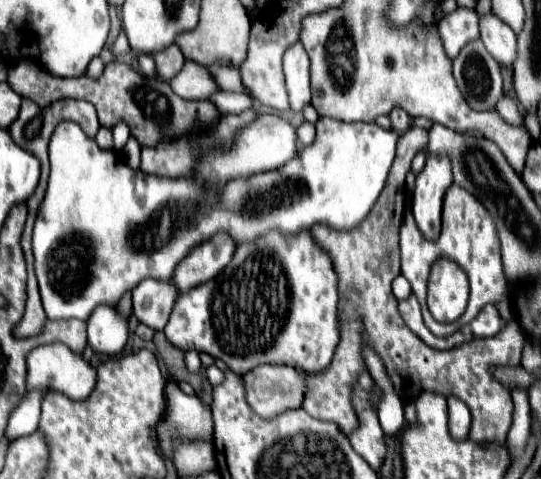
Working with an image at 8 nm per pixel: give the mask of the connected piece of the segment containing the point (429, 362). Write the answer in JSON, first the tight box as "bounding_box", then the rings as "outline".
{"bounding_box":[304,127,524,443],"outline":[[[410,127],[398,141],[398,151],[396,151],[396,159],[394,159],[394,165],[388,173],[388,181],[376,201],[376,205],[372,207],[370,215],[366,217],[366,221],[362,221],[360,227],[354,227],[350,231],[338,231],[338,229],[330,229],[328,225],[314,225],[312,227],[312,235],[316,239],[316,243],[326,249],[334,261],[334,269],[338,273],[338,279],[340,279],[340,305],[338,305],[338,315],[340,315],[340,343],[336,347],[336,353],[334,353],[334,359],[330,363],[330,367],[324,371],[324,373],[318,373],[318,375],[306,375],[308,379],[308,393],[306,393],[306,399],[304,399],[304,409],[306,413],[310,413],[314,419],[320,419],[320,421],[334,421],[338,427],[342,427],[342,431],[348,435],[352,433],[356,427],[358,427],[358,417],[354,413],[354,407],[350,403],[350,393],[352,393],[352,387],[354,387],[354,381],[358,379],[358,373],[362,371],[362,367],[366,369],[364,365],[364,359],[360,355],[360,349],[362,349],[362,339],[366,339],[374,349],[376,353],[384,359],[384,365],[386,365],[386,371],[394,383],[394,389],[400,397],[404,399],[414,399],[418,393],[422,391],[436,391],[436,393],[442,393],[442,395],[456,395],[460,397],[468,407],[470,407],[470,413],[472,413],[472,429],[470,429],[470,439],[476,441],[476,443],[506,443],[506,435],[508,435],[508,429],[510,429],[510,423],[512,423],[512,411],[514,411],[514,405],[512,405],[512,397],[510,393],[498,385],[498,383],[492,383],[492,375],[490,375],[490,365],[520,365],[520,355],[522,355],[522,347],[524,347],[524,331],[522,327],[518,327],[512,321],[508,321],[502,331],[496,335],[496,337],[486,337],[484,341],[482,339],[472,339],[468,343],[462,343],[450,351],[436,351],[432,347],[428,347],[426,343],[422,343],[408,327],[406,323],[402,321],[400,313],[398,313],[398,301],[396,297],[392,295],[392,281],[394,277],[400,275],[400,245],[398,245],[398,229],[400,229],[400,223],[402,223],[402,213],[404,213],[404,203],[406,203],[406,187],[404,187],[404,181],[406,181],[406,175],[410,171],[410,163],[412,159],[420,153],[420,151],[426,151],[426,145],[428,145],[428,133],[426,129],[422,127]]]}

